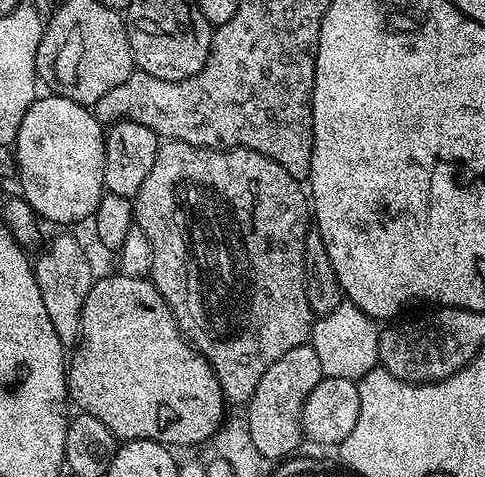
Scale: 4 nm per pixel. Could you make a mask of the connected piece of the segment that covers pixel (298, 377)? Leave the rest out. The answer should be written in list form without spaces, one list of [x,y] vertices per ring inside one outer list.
[[[312,345],[296,347],[283,353],[283,357],[279,357],[279,361],[275,361],[275,365],[271,365],[267,373],[263,373],[263,378],[247,404],[249,410],[247,420],[253,450],[260,458],[262,455],[265,459],[285,459],[300,443],[303,443],[301,429],[303,405],[311,389],[319,385],[322,377],[319,356],[316,355]]]

